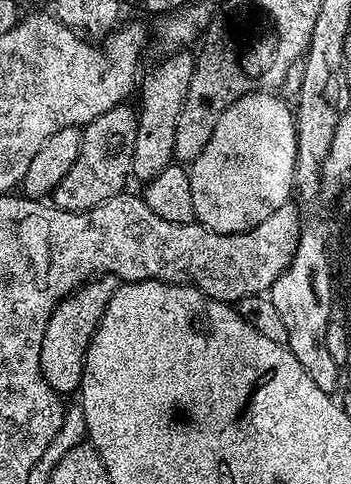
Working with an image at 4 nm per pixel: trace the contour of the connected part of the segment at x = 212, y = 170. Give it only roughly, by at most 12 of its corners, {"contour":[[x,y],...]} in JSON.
{"contour":[[273,92],[219,116],[187,169],[200,225],[242,234],[295,194]]}

